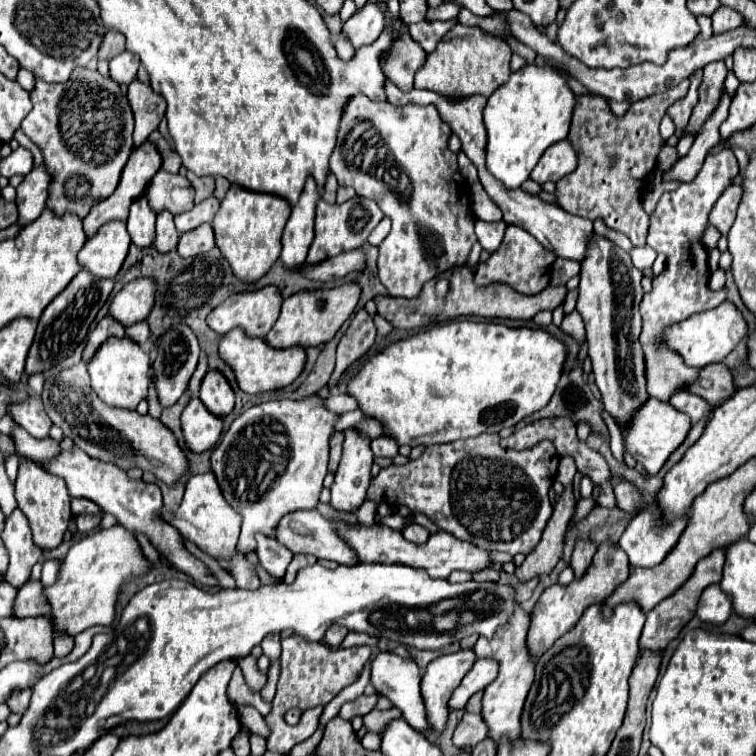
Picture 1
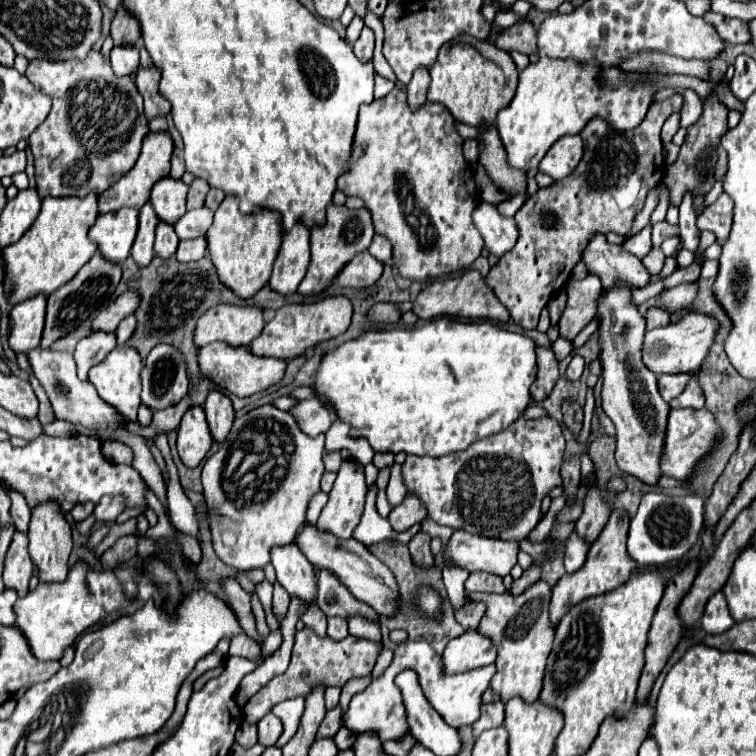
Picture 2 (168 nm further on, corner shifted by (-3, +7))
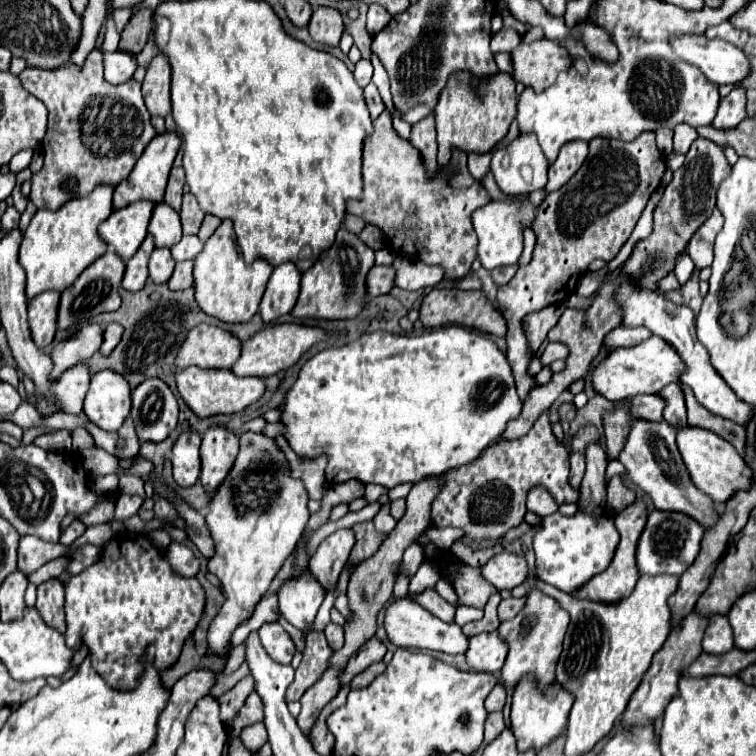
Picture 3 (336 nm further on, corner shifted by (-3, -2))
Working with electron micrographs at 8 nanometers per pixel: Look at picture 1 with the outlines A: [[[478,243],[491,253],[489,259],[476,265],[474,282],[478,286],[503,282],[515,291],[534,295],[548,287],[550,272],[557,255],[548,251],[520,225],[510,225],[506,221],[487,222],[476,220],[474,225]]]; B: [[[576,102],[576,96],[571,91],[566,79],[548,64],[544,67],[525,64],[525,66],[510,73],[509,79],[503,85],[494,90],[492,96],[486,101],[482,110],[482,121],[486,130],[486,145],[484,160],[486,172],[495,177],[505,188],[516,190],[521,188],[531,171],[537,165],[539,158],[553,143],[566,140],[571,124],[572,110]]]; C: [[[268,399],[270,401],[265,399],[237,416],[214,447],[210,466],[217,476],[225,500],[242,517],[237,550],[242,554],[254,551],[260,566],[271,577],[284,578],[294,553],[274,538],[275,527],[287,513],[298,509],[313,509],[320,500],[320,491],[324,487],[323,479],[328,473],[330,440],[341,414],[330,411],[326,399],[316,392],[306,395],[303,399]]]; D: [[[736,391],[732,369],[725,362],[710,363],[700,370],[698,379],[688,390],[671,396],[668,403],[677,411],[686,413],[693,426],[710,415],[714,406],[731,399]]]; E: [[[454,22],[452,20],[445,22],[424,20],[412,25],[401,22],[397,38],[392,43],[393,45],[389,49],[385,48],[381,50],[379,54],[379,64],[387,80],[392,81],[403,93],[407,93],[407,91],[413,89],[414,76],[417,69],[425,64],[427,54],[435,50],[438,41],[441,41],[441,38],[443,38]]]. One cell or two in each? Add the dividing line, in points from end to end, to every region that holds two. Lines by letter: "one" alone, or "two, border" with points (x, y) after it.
A: two, border (508, 224), (500, 244), (491, 253)
B: one
C: two, border (273, 537), (258, 532), (254, 537), (254, 550)
D: two, border (687, 391), (698, 394), (712, 407)
E: two, border (408, 25), (408, 32), (420, 44), (426, 54)

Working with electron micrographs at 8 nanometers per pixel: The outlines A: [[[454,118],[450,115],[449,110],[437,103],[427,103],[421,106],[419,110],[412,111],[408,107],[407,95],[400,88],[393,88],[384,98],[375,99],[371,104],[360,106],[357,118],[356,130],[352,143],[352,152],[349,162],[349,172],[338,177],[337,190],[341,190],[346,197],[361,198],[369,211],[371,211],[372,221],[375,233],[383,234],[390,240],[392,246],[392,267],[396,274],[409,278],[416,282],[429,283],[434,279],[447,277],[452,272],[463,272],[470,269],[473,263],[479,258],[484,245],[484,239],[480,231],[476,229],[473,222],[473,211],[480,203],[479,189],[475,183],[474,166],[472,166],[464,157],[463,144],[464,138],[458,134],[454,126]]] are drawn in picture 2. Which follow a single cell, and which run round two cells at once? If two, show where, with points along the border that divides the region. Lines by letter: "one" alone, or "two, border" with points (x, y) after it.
A: one

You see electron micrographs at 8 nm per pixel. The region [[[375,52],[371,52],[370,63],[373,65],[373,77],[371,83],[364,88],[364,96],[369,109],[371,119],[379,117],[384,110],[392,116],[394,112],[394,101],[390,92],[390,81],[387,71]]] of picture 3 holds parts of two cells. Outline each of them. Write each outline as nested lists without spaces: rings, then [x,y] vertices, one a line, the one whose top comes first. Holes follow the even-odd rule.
[[[371,52],[370,56],[370,63],[373,65],[373,77],[370,80],[374,85],[376,85],[376,89],[380,93],[382,97],[382,101],[384,101],[385,110],[388,111],[392,116],[394,112],[394,101],[392,94],[390,92],[390,81],[387,71],[385,70],[382,62],[379,60],[380,58],[377,57],[378,55],[375,52]]]
[[[372,82],[364,88],[364,96],[372,120],[379,117],[385,110],[384,101],[382,101],[382,97],[376,88]]]

